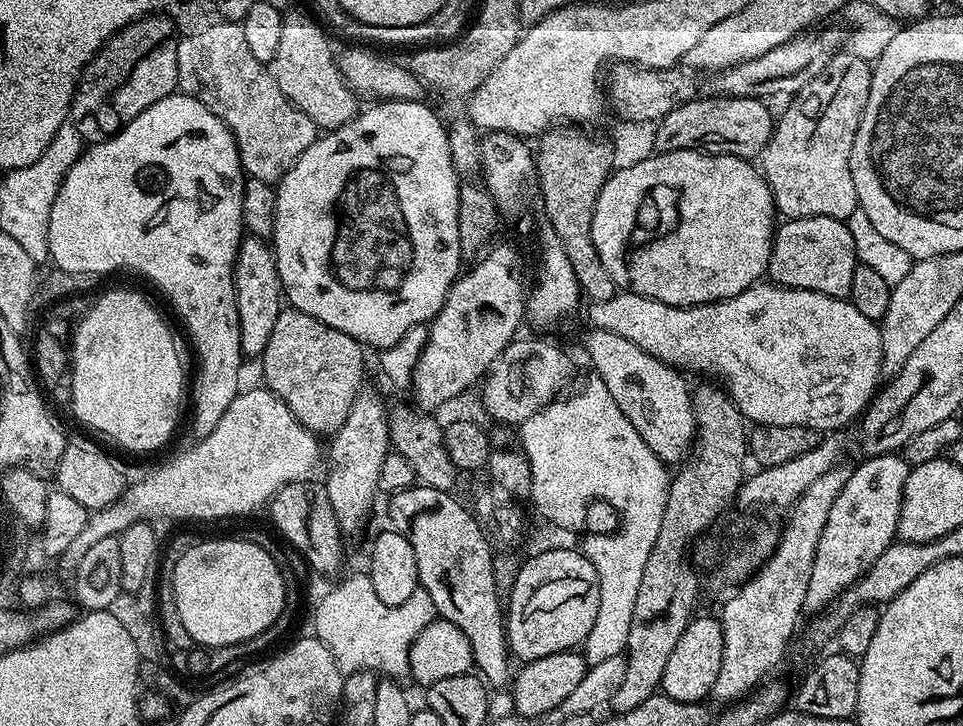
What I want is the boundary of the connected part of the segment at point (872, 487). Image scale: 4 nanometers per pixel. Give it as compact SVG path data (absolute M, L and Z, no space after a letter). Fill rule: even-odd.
M903 455L869 456L852 468L846 486L830 506L830 518L822 526L814 564L810 566L810 584L806 586L805 613L819 614L855 584L878 562L878 558L897 539L896 527L902 506L902 494L910 465Z

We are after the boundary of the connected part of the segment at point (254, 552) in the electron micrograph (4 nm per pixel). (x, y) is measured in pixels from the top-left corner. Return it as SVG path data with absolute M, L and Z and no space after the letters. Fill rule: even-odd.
M247 538L200 540L174 566L173 597L182 625L197 645L219 650L260 636L286 609L280 567L268 550Z

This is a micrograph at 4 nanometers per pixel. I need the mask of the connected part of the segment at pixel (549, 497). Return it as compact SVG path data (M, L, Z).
M589 375L589 380L573 396L568 395L561 395L540 412L526 418L518 428L518 444L530 466L530 500L536 503L541 521L558 527L583 529L586 510L595 500L610 502L620 515L620 527L615 532L606 535L587 533L580 542L580 550L594 566L599 580L598 615L582 645L585 660L590 666L594 666L607 658L621 655L628 647L630 621L639 583L646 561L653 552L654 542L657 541L662 526L662 514L666 510L670 472L664 461L654 454L654 450L650 450L650 446L642 442L642 434L638 434L638 430L630 426L626 414L618 410L618 402L610 398L610 390L606 390L606 382L602 382L602 378Z

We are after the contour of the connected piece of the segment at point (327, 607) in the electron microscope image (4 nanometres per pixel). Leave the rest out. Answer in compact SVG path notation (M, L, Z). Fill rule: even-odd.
M360 574L360 576L346 577L341 584L334 585L317 602L314 632L328 645L338 666L348 664L348 668L353 668L355 672L358 672L364 670L364 660L368 660L368 670L375 670L388 678L401 678L400 676L407 677L409 675L410 658L406 653L410 650L414 638L418 638L418 634L422 634L422 630L426 626L430 626L430 622L435 619L437 619L436 607L434 602L430 602L430 594L417 590L414 594L410 594L410 598L406 598L406 602L402 602L398 606L388 606L386 602L382 602L382 598L378 598L378 594L374 594L374 586L367 574ZM391 648L400 648L400 652L404 654L391 656L388 653Z

